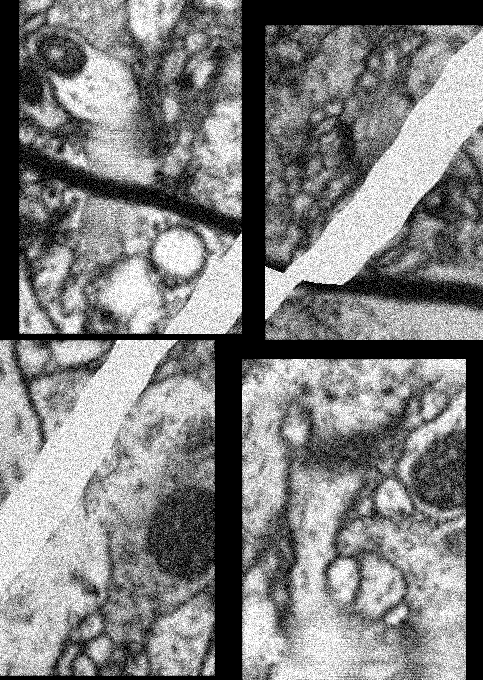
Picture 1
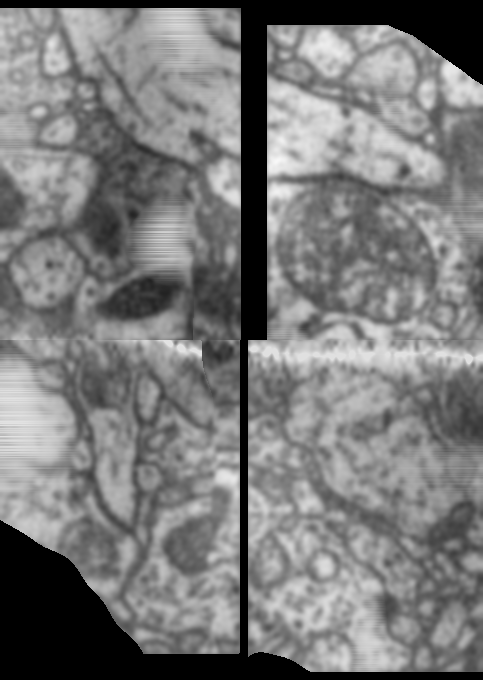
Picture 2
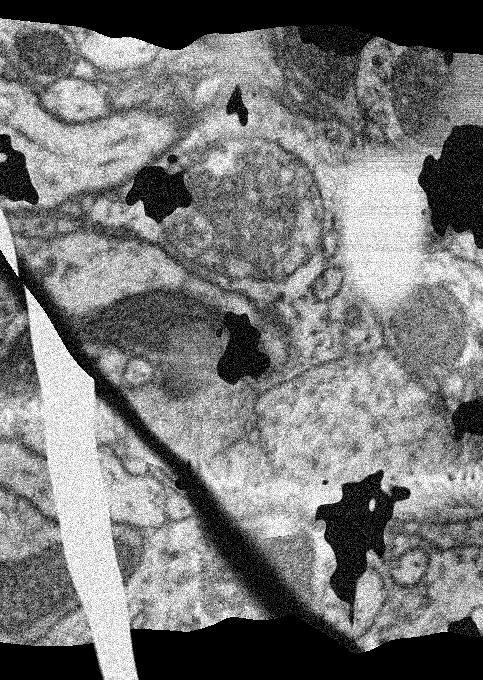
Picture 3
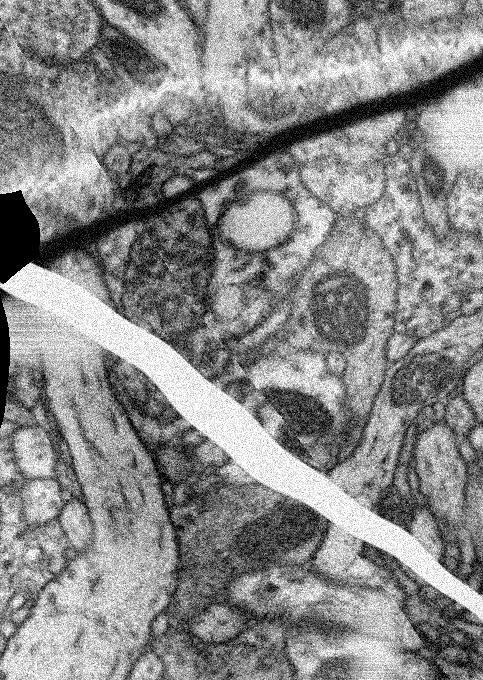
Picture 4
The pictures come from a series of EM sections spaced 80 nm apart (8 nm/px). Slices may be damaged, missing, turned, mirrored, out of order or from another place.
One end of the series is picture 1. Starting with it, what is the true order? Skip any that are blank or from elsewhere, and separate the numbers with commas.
1, 4, 2, 3

